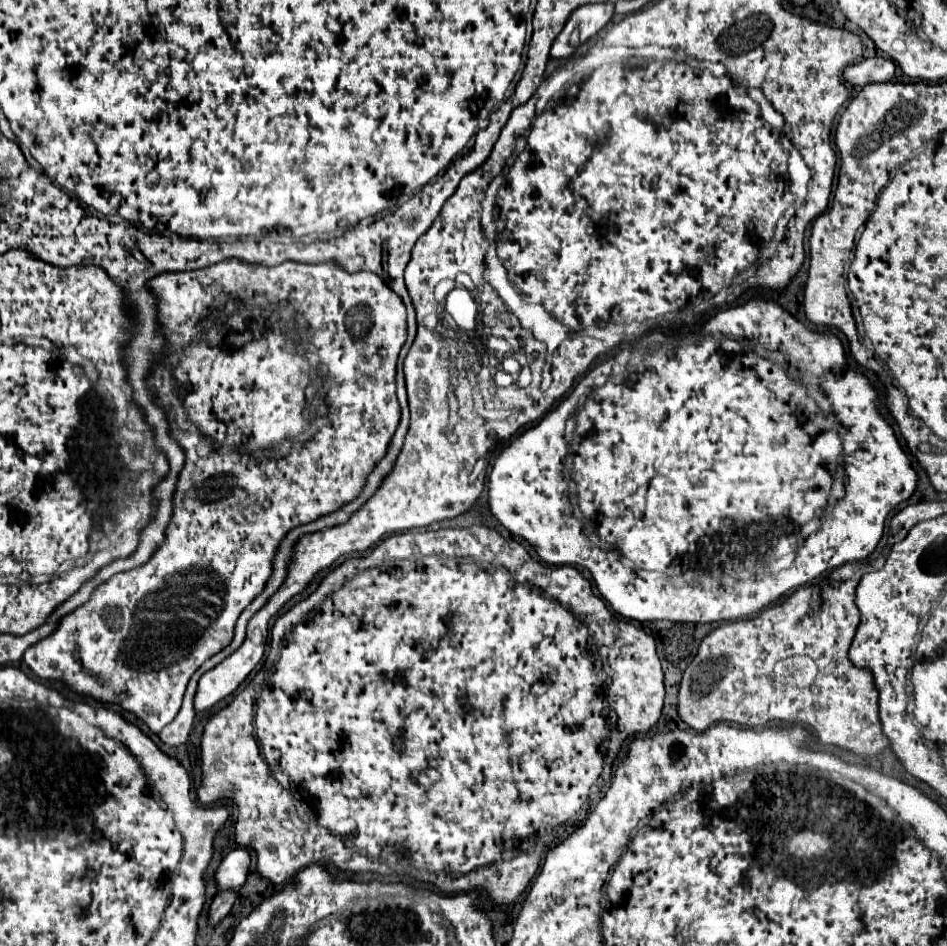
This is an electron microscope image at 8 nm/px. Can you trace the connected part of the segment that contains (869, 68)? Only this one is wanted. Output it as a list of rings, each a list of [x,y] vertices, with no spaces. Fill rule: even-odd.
[[[873,57],[865,59],[863,63],[849,65],[843,71],[843,79],[853,87],[865,87],[869,83],[881,83],[889,81],[895,73],[895,63],[885,57]]]

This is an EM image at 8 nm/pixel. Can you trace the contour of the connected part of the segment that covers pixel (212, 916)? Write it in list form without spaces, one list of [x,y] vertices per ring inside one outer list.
[[[227,891],[227,893],[217,893],[215,895],[215,899],[211,901],[211,907],[209,907],[209,913],[207,913],[209,925],[217,925],[231,911],[231,907],[235,903],[235,897],[237,897],[235,891]]]

